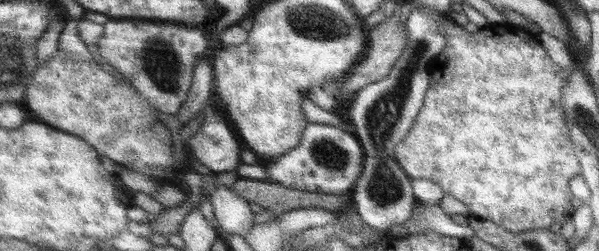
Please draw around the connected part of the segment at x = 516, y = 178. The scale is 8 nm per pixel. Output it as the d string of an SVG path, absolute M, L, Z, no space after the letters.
M443 16L443 24L446 28L446 39L448 39L448 59L444 63L444 77L440 79L440 87L429 87L423 99L422 109L418 114L414 125L409 133L396 144L394 157L398 160L403 171L411 179L428 179L442 187L445 194L451 195L466 204L469 212L476 218L482 218L500 225L512 233L522 233L531 229L548 229L555 221L564 223L572 219L575 209L572 209L570 200L574 197L570 191L570 179L580 174L580 163L572 141L570 131L566 125L566 115L562 105L562 94L565 85L569 82L570 71L560 69L549 56L549 53L542 47L537 34L525 28L511 27L506 24L490 24L482 26L477 32L470 33L464 30L462 25L454 23L451 19Z

